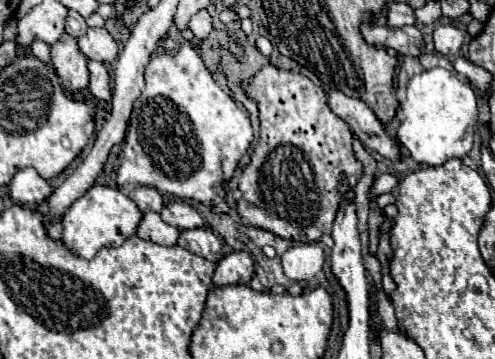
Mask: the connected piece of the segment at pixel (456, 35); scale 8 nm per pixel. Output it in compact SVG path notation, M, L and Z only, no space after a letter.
M444 22L434 30L434 46L438 54L444 56L456 56L460 52L462 46L462 38L464 32L460 30L460 26L452 24L452 22Z

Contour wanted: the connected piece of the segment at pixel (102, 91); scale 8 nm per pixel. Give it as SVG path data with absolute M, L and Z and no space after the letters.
M88 62L90 70L90 92L104 102L112 100L112 90L110 90L110 74L102 62Z

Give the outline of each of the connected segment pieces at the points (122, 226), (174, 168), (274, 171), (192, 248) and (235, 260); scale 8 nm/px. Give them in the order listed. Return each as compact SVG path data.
M92 186L82 198L78 198L68 212L64 214L64 232L62 242L78 256L90 260L96 256L100 248L116 248L124 244L126 238L136 234L136 228L142 220L142 210L136 206L136 202L126 196L120 188L110 186Z
M184 42L176 54L154 54L146 66L146 86L140 98L134 102L116 182L120 188L126 188L128 184L152 186L176 198L198 200L216 214L228 214L230 206L226 202L226 182L234 176L240 158L250 150L252 142L254 130L248 114L242 112L236 102L216 84L200 54Z
M274 66L262 68L248 86L248 94L258 102L260 110L260 140L250 158L250 164L240 176L240 192L244 198L238 200L240 220L248 226L270 230L286 240L316 242L322 234L332 232L332 224L340 204L344 202L338 186L342 174L350 186L348 196L354 198L354 186L362 174L362 164L352 152L352 132L348 124L338 118L328 106L328 94L322 86L316 86L304 74L278 70Z
M196 228L196 230L182 230L178 238L178 246L186 248L188 252L202 256L210 262L218 262L222 258L222 242L212 234L212 230Z
M240 250L240 252L230 252L228 256L224 256L218 262L216 272L212 276L212 282L216 286L248 284L252 274L254 274L254 260L250 258L250 254Z

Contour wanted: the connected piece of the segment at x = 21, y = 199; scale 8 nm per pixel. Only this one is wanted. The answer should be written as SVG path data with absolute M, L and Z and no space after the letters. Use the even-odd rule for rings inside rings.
M34 168L20 170L8 184L8 194L16 204L40 204L52 194L52 184L44 180Z

